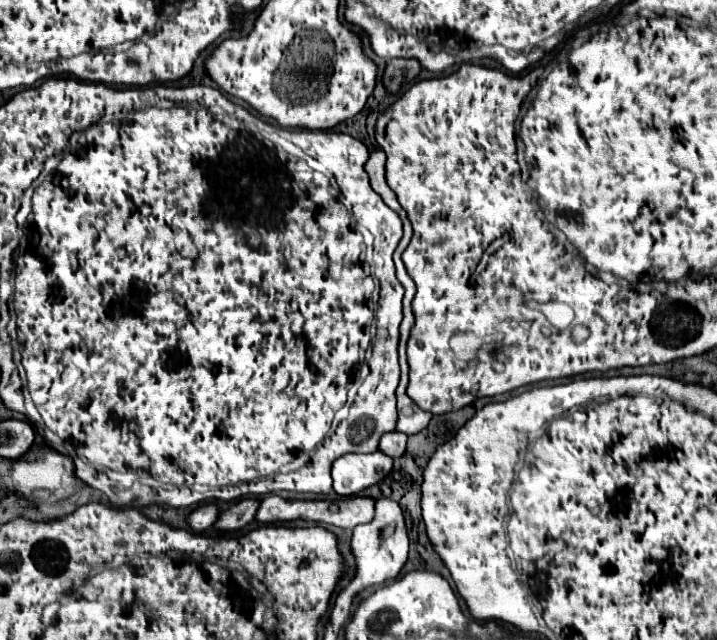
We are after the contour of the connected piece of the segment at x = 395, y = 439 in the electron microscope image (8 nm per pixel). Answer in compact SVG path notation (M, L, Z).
M386 432L386 434L382 436L378 448L380 448L384 454L388 454L388 456L398 458L398 456L402 456L404 450L406 450L406 440L408 440L408 436L402 434L402 432Z

